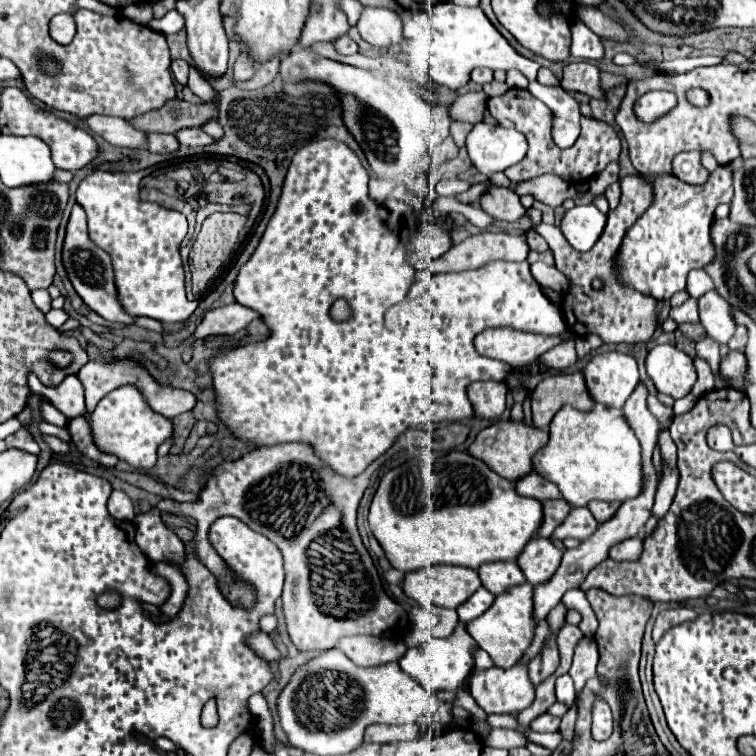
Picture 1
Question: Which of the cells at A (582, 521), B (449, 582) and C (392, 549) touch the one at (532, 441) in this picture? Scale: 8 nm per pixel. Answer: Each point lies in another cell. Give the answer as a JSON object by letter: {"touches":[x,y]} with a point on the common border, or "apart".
{"A":"apart","B":"apart","C":{"touches":[490,467]}}

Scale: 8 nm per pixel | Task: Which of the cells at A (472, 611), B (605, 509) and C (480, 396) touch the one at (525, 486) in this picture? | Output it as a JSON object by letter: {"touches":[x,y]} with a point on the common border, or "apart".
{"A":"apart","B":"apart","C":"apart"}

